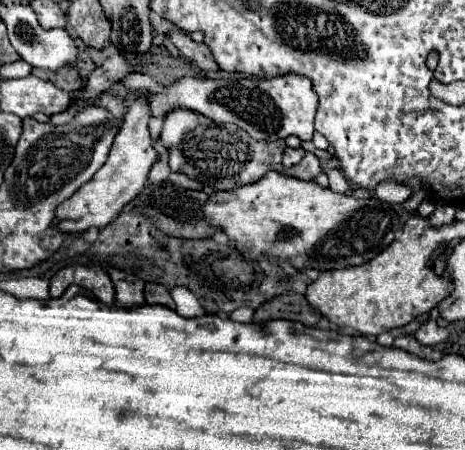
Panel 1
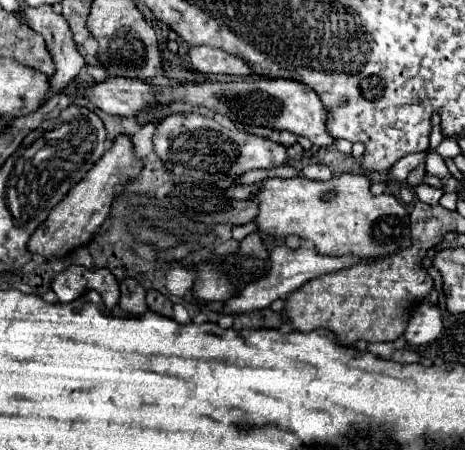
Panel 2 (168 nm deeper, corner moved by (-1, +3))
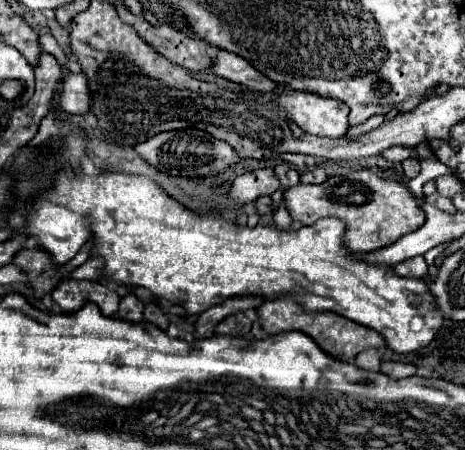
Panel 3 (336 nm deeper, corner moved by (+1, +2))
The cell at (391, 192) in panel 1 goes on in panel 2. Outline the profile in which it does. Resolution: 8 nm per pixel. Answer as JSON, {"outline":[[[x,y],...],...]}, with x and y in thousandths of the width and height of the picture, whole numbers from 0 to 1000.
{"outline":[[[912,338],[869,347],[865,356],[856,356],[856,360],[843,369],[843,378],[839,378],[839,396],[843,396],[843,400],[856,400],[856,404],[869,404],[869,400],[877,396],[877,387],[882,387],[899,364],[912,360],[912,351],[916,351]]]}

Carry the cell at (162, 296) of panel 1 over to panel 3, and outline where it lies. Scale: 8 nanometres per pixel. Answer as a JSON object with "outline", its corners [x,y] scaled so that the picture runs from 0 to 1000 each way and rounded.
{"outline":[[[331,669],[314,678],[314,687],[310,687],[310,713],[331,718],[331,722],[344,727],[348,736],[357,736],[357,727],[361,727],[361,709],[357,709],[357,700],[348,696],[348,687],[344,687]]]}

